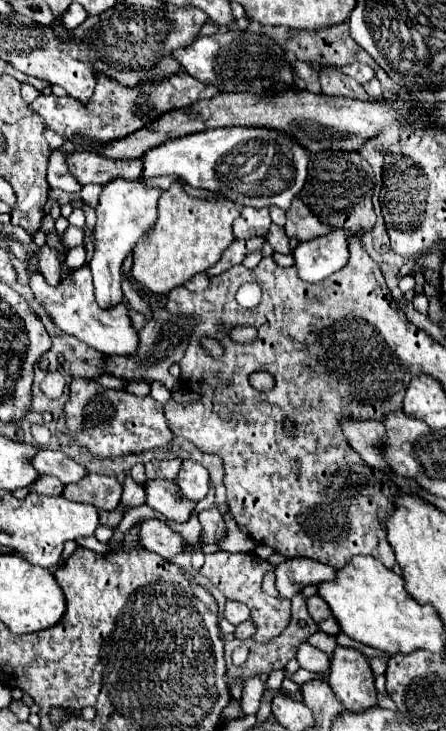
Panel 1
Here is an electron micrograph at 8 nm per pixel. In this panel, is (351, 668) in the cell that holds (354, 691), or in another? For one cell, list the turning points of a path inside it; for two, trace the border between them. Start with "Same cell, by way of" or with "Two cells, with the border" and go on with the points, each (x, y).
Same cell, by way of (343, 678)

